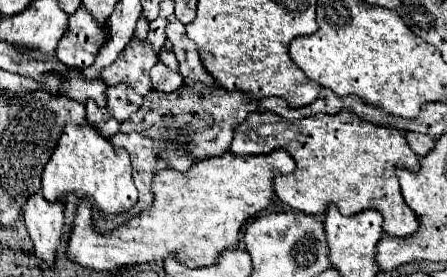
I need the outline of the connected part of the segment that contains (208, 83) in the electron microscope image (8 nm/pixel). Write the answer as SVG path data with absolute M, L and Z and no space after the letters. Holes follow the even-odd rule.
M178 20L170 22L166 26L166 36L174 46L174 54L176 54L176 60L180 64L180 74L186 80L176 92L164 94L164 92L152 90L148 96L144 96L144 102L142 102L140 110L134 112L134 116L130 116L128 120L122 122L122 126L120 126L122 132L138 132L142 136L148 136L148 138L154 138L154 140L160 140L160 142L180 144L182 150L188 156L194 156L194 158L202 160L202 158L210 158L210 156L218 156L218 154L228 152L228 146L232 142L232 130L238 124L242 124L250 112L270 110L270 112L274 112L274 114L278 114L282 118L296 120L296 118L306 118L306 116L314 116L314 114L320 114L320 112L336 114L346 106L346 98L336 96L328 88L322 88L318 100L314 100L312 104L308 104L304 108L290 108L286 104L286 100L282 100L282 98L254 100L246 92L238 92L238 90L230 92L226 88L218 88L214 84L214 78L210 76L210 72L204 70L204 64L202 64L202 60L198 56L198 48L186 36L184 24L178 22ZM194 82L202 82L204 90L196 90Z

